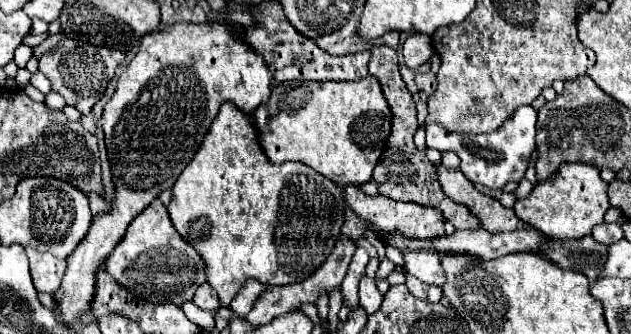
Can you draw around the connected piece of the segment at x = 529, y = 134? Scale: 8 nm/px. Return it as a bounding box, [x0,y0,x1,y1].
[426,106,538,188]

